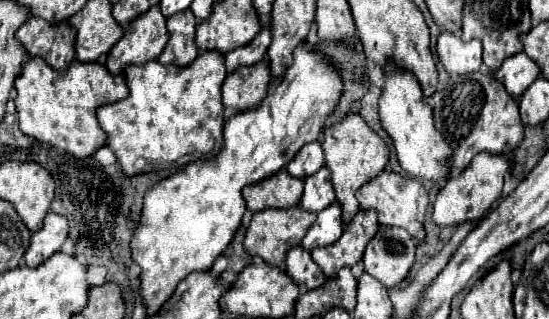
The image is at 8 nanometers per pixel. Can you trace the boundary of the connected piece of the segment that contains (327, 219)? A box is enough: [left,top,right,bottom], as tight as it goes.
[300,202,344,250]

